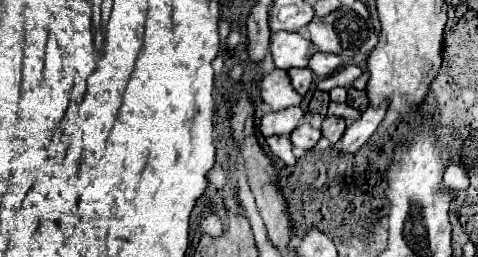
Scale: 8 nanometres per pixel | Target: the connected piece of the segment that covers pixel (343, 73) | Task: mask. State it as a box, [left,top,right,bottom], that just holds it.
[318,65,362,91]

